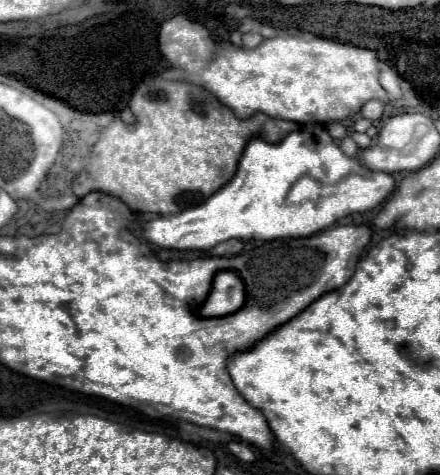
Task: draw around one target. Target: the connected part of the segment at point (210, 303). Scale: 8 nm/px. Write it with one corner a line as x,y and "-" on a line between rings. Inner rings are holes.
221,271
213,279
213,289
199,309
199,315
231,315
245,303
243,281
233,271

